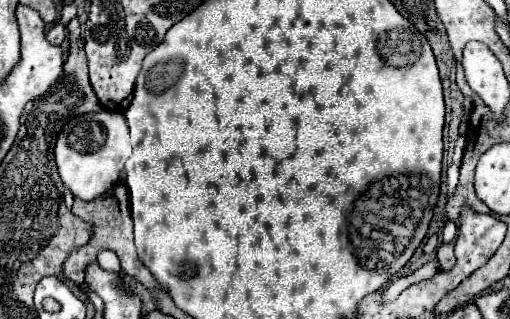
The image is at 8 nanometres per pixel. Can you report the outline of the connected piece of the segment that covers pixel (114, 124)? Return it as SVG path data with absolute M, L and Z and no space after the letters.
M98 111L72 117L60 131L54 147L54 159L62 183L82 201L92 201L118 183L118 175L130 157L128 125L122 115Z

